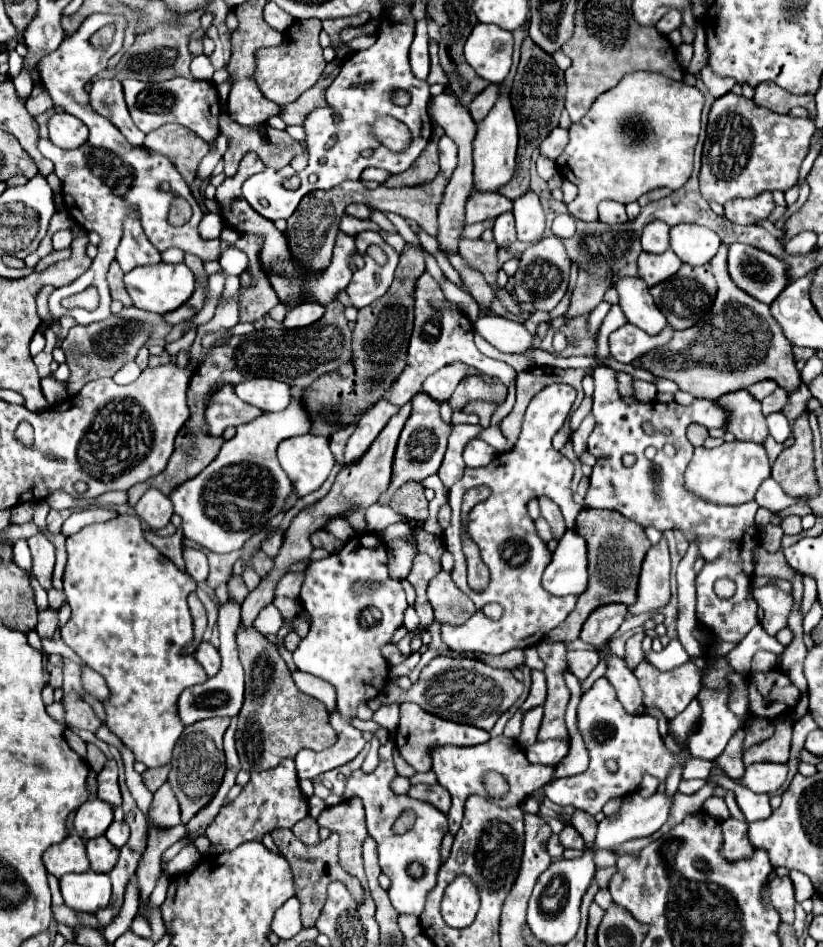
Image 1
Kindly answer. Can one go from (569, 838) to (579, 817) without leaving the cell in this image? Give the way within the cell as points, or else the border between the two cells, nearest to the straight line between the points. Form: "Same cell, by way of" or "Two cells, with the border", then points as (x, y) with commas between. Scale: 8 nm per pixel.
Two cells, with the border (569, 824), (572, 824), (572, 827), (574, 827), (574, 829), (576, 829), (576, 831), (578, 831), (578, 833), (582, 836), (584, 849)

